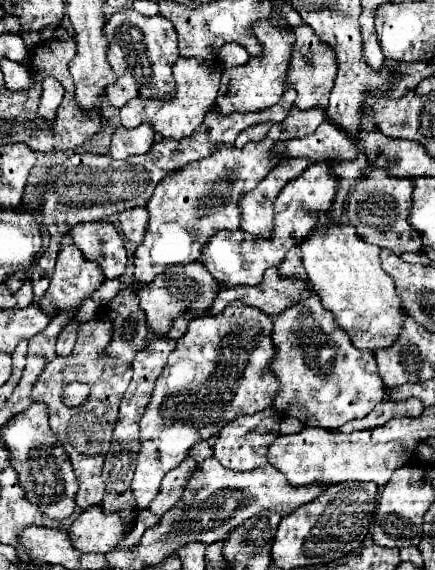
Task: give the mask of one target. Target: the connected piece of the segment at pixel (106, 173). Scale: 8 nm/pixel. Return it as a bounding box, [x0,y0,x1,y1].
[38,88,296,248]

